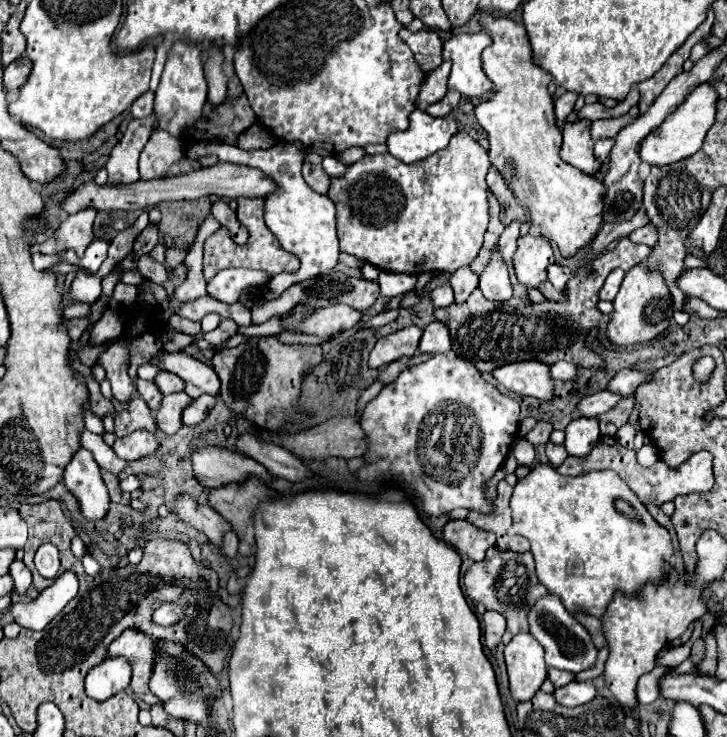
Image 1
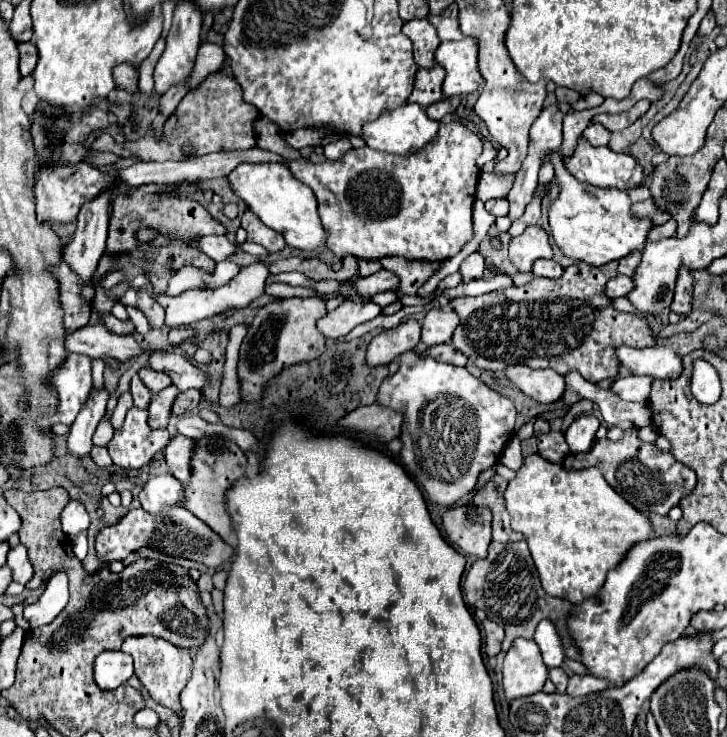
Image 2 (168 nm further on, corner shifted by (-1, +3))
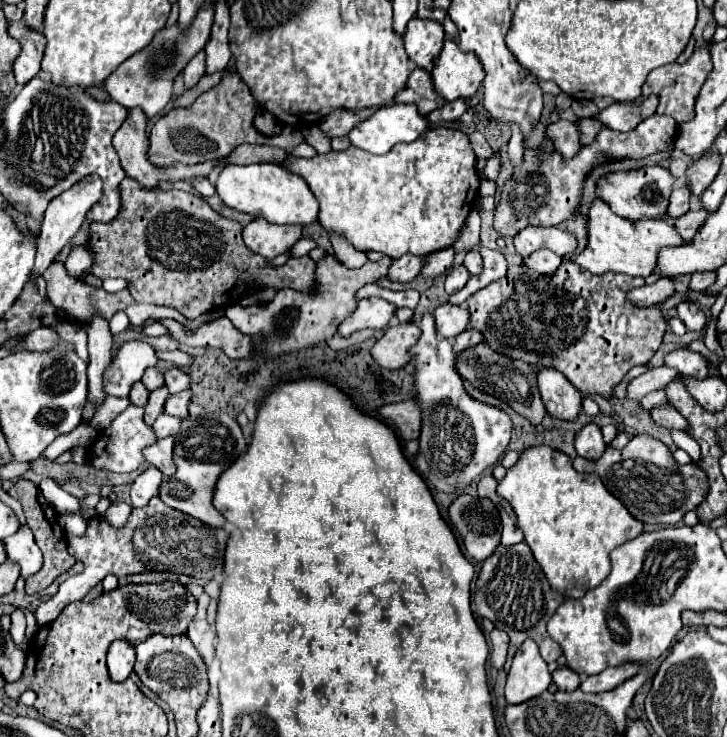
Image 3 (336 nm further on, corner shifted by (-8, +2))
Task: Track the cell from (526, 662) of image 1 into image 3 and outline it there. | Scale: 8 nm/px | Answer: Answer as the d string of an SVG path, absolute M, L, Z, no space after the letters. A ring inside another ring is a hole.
M528 639L524 641L512 661L512 667L508 671L508 681L504 689L504 697L510 705L524 703L526 699L532 699L548 689L552 683L550 671L546 661L540 657L538 645Z

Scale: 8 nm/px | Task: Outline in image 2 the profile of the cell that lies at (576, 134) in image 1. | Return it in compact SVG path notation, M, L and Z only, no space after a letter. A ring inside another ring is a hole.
M583 136L573 156L565 156L563 164L579 182L589 182L593 186L629 190L643 182L643 170L629 154L613 152L609 146L595 148Z

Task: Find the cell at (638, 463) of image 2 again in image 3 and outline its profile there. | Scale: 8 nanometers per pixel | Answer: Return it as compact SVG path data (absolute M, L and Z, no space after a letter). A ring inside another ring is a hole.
M650 435L634 437L624 449L606 447L604 455L596 461L582 457L574 459L574 469L580 473L600 475L604 487L628 509L628 513L642 523L676 525L682 517L696 509L708 495L708 477L694 465L678 465L670 449Z

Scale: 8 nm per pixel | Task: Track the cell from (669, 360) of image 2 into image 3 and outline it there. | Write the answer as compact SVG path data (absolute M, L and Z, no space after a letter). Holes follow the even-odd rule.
M678 349L678 351L668 353L664 357L664 363L678 369L684 375L692 375L692 377L698 377L698 379L708 377L710 361L702 353L696 353L696 351L690 351L690 349Z

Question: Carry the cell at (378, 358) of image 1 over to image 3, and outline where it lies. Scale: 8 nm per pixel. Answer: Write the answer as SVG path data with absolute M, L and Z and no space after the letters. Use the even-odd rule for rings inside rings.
M398 323L384 331L374 343L372 357L384 369L400 369L412 361L410 347L418 341L420 329L414 323Z

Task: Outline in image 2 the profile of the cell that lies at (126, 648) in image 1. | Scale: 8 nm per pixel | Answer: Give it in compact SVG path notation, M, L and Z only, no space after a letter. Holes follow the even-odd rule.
M129 636L129 640L123 640L121 650L133 656L135 676L145 686L149 696L157 704L167 706L167 708L175 710L177 714L181 714L179 694L181 694L181 690L187 686L187 682L191 678L191 668L193 668L191 652L183 650L183 648L177 648L171 642L167 642L163 638L155 638L155 636Z

